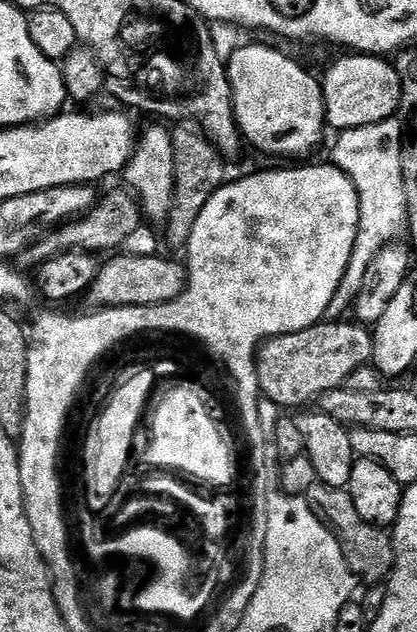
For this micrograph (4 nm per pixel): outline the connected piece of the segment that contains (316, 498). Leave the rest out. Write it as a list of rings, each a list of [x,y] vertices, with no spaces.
[[[317,482],[308,489],[304,497],[320,522],[338,539],[344,561],[348,561],[348,569],[352,569],[355,577],[366,585],[378,585],[389,580],[394,569],[394,541],[391,532],[385,527],[377,527],[364,521],[347,488],[329,487]]]

